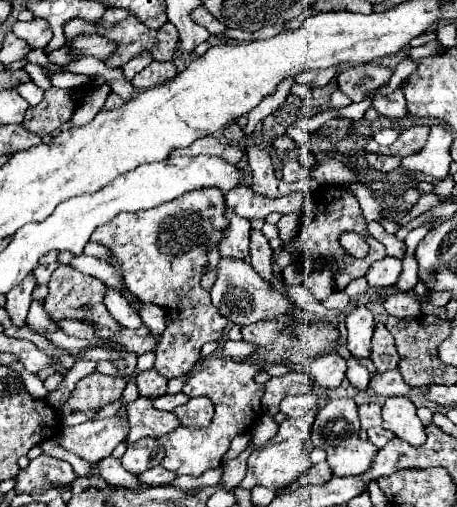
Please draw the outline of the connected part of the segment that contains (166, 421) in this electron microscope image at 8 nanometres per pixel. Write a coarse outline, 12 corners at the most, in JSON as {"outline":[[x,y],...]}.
{"outline":[[144,396],[126,406],[134,444],[180,426],[174,412],[156,410]]}

